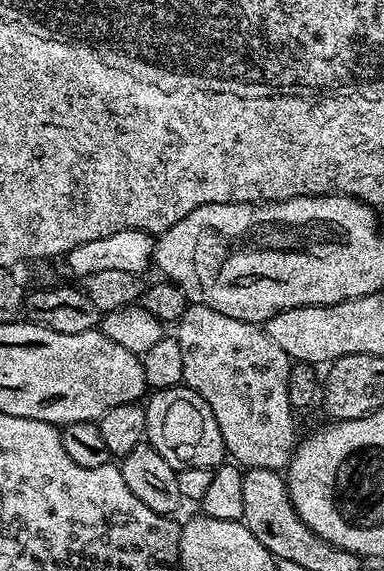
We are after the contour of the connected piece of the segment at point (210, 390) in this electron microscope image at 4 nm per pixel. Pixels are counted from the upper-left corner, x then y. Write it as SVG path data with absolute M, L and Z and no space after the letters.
M199 303L187 306L184 317L176 324L176 338L180 354L184 357L182 383L208 401L216 417L216 425L220 425L229 458L246 469L259 467L281 472L289 467L296 446L296 415L288 401L292 361L284 349L280 349L280 345L276 345L276 341L272 341L272 337L268 337L259 324L236 321L236 317L224 317L224 313L216 313L216 309L208 309Z

